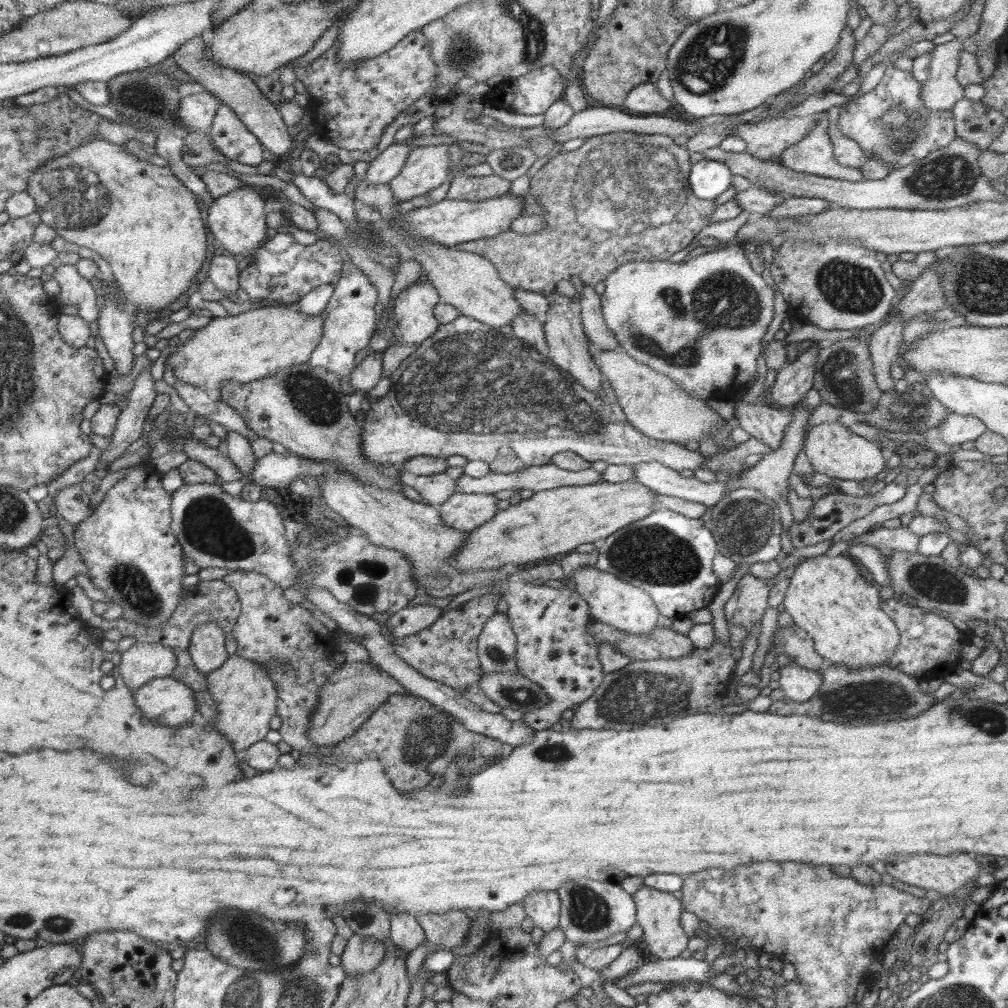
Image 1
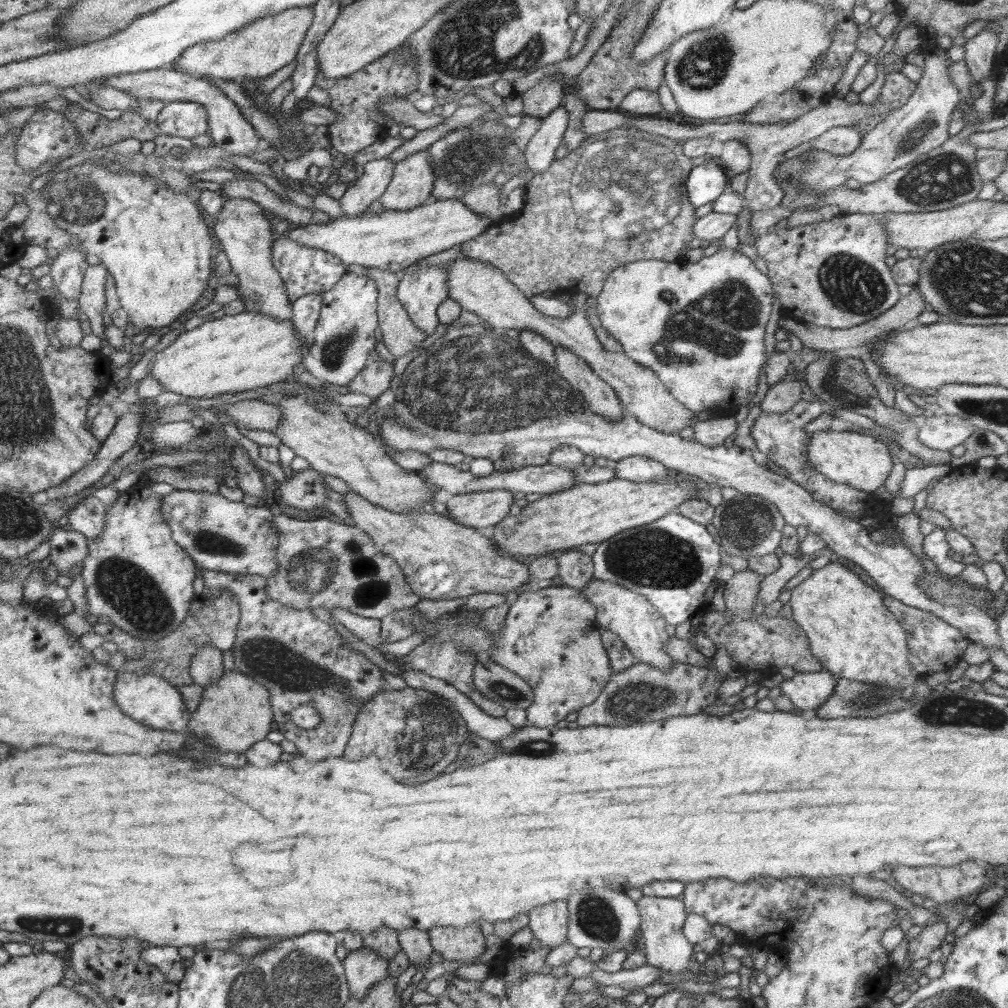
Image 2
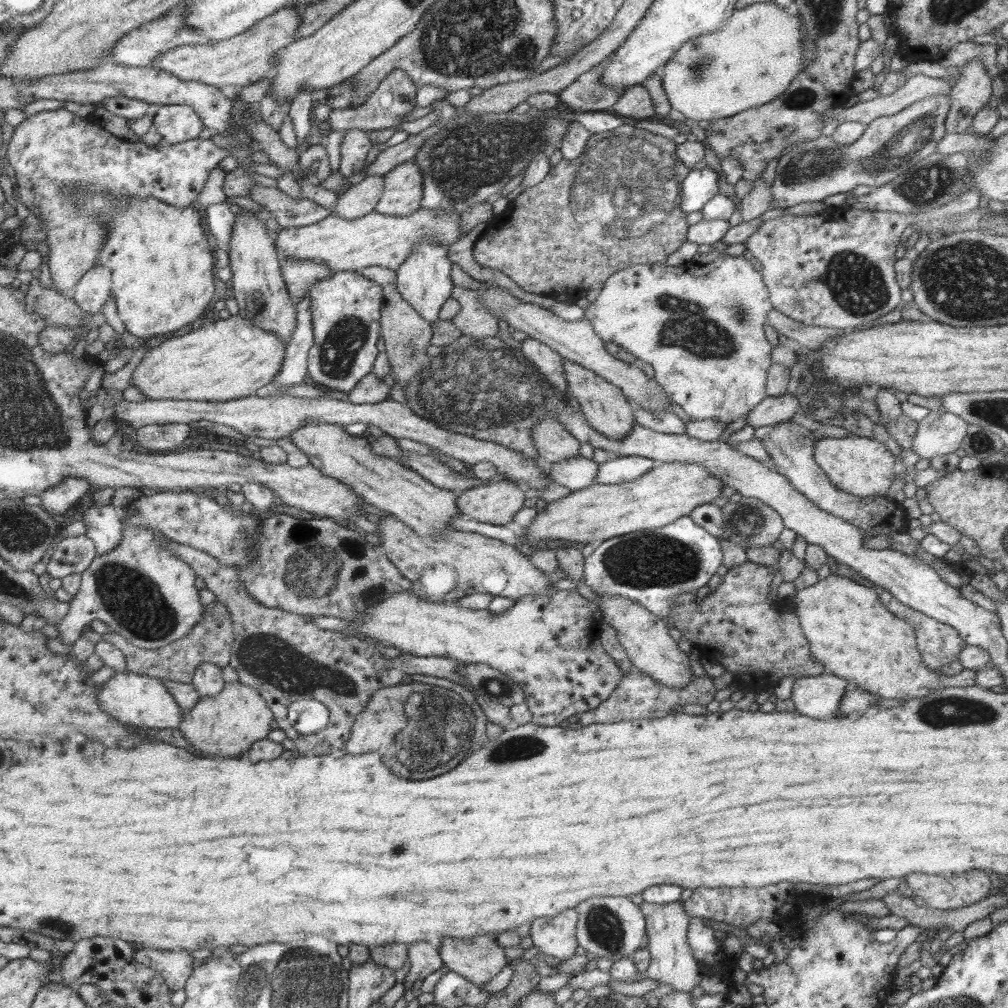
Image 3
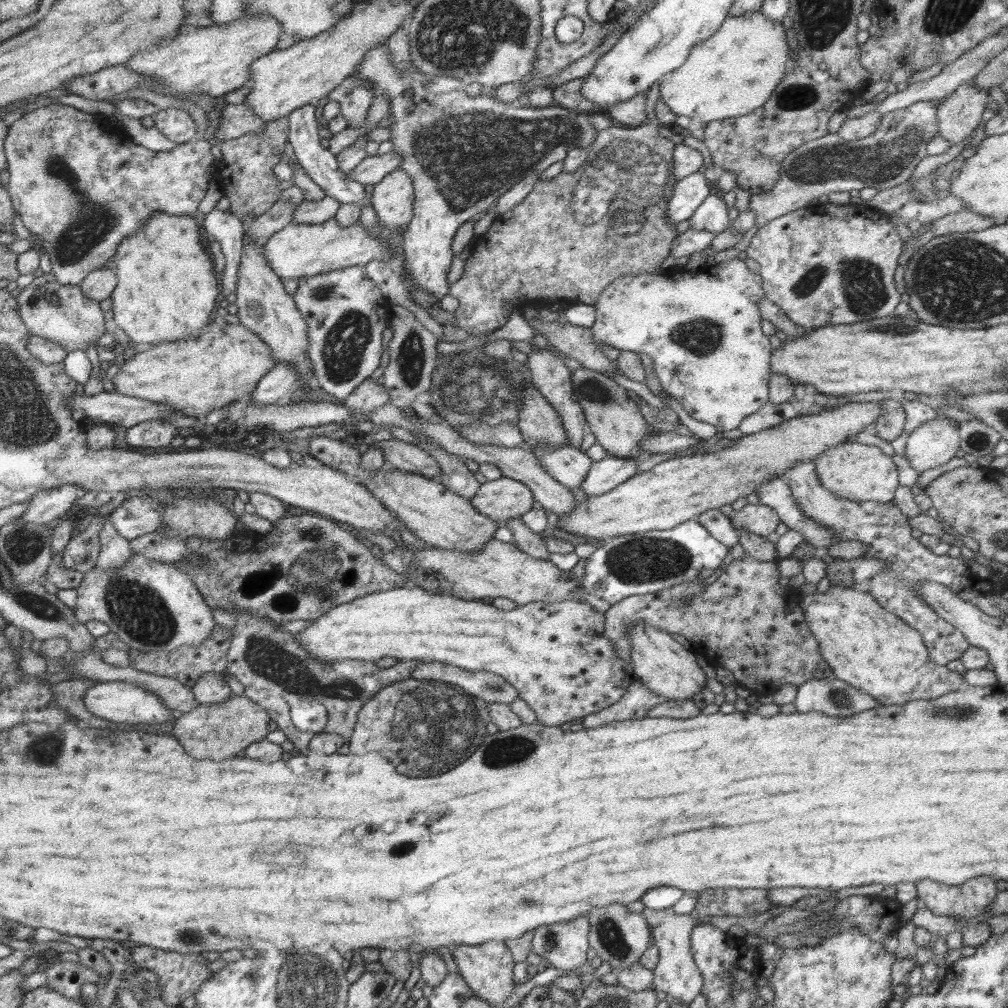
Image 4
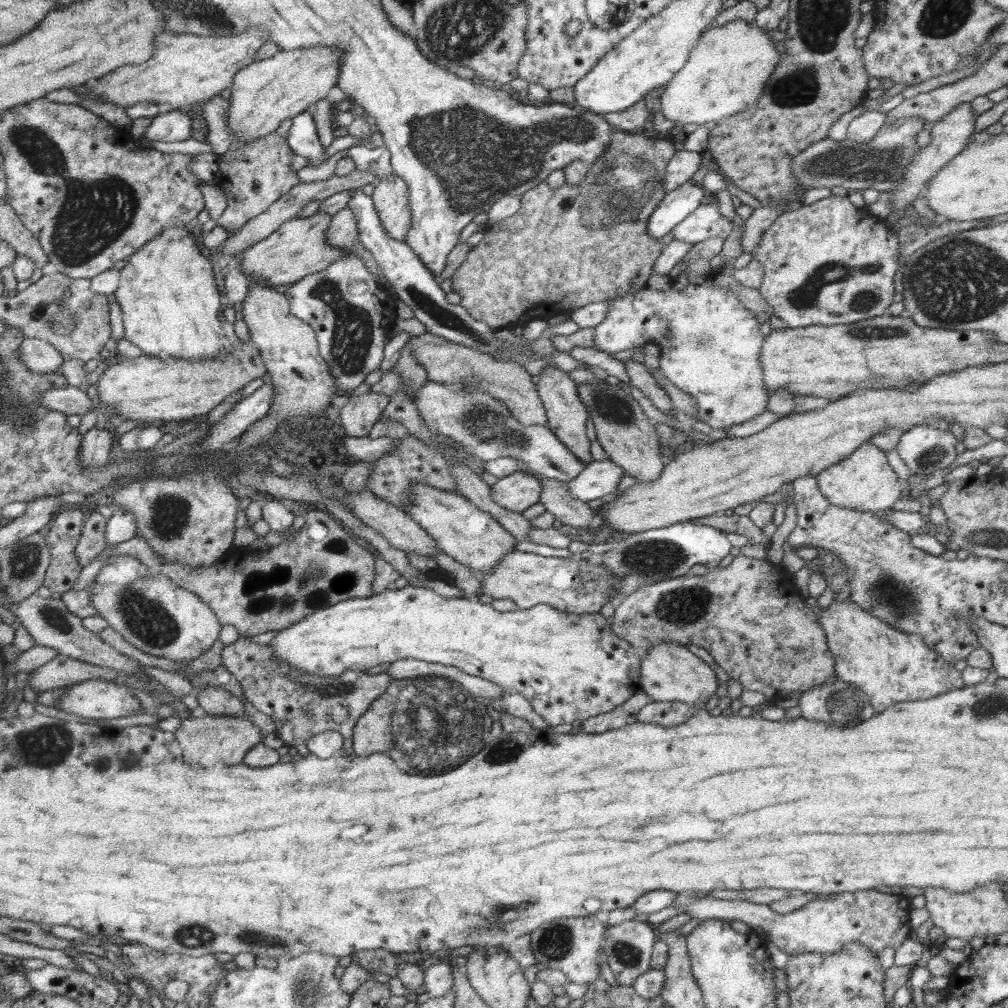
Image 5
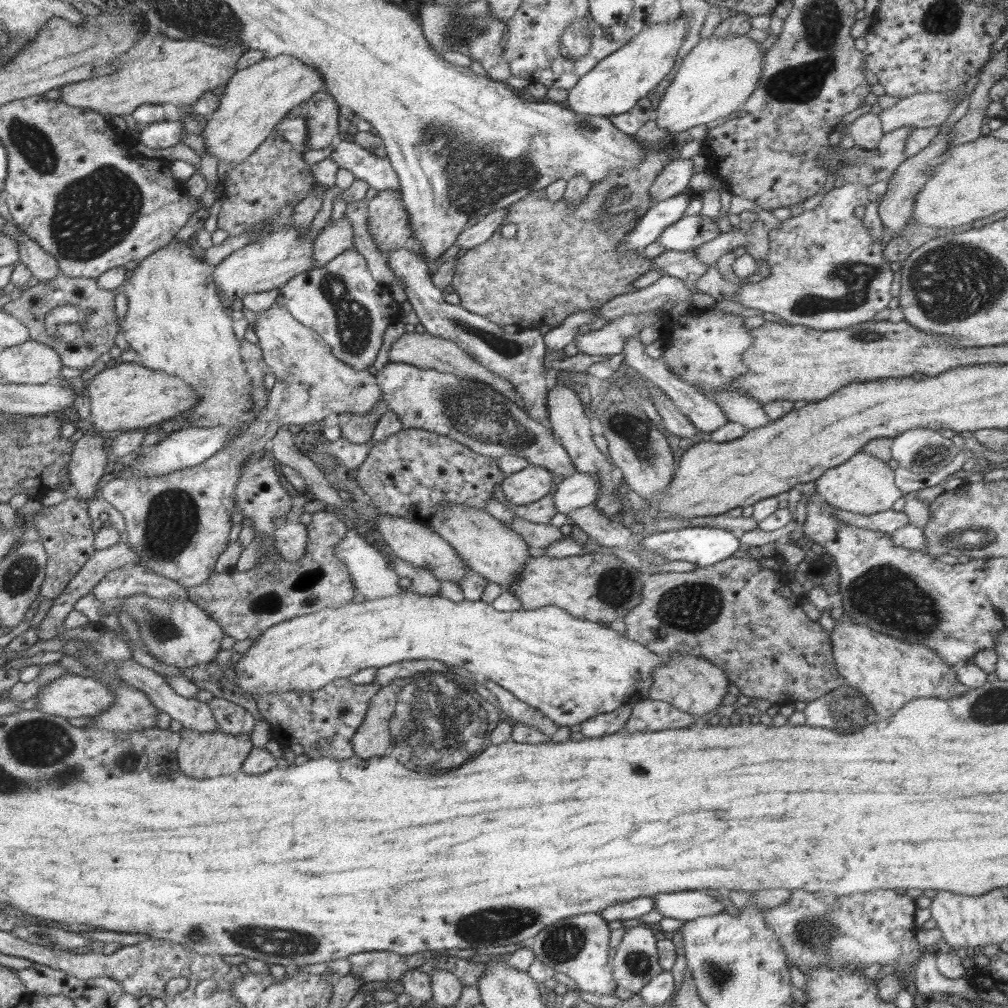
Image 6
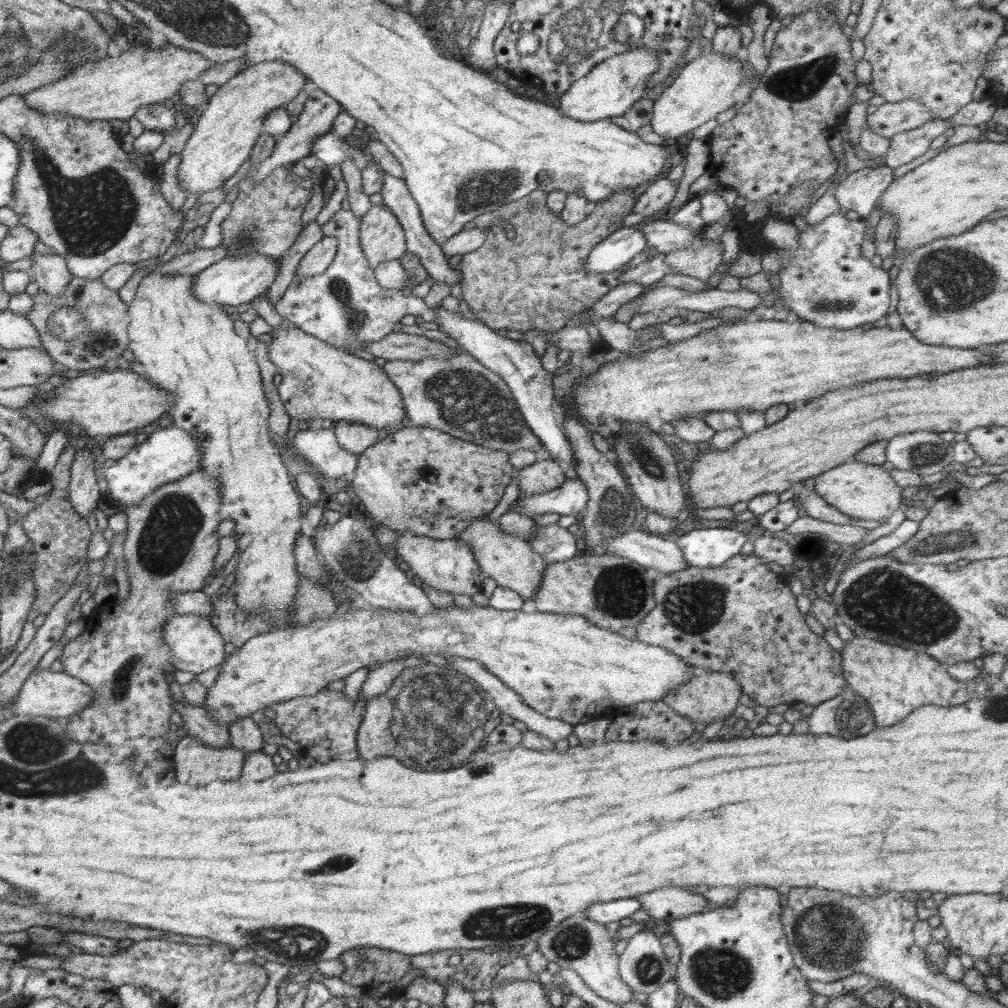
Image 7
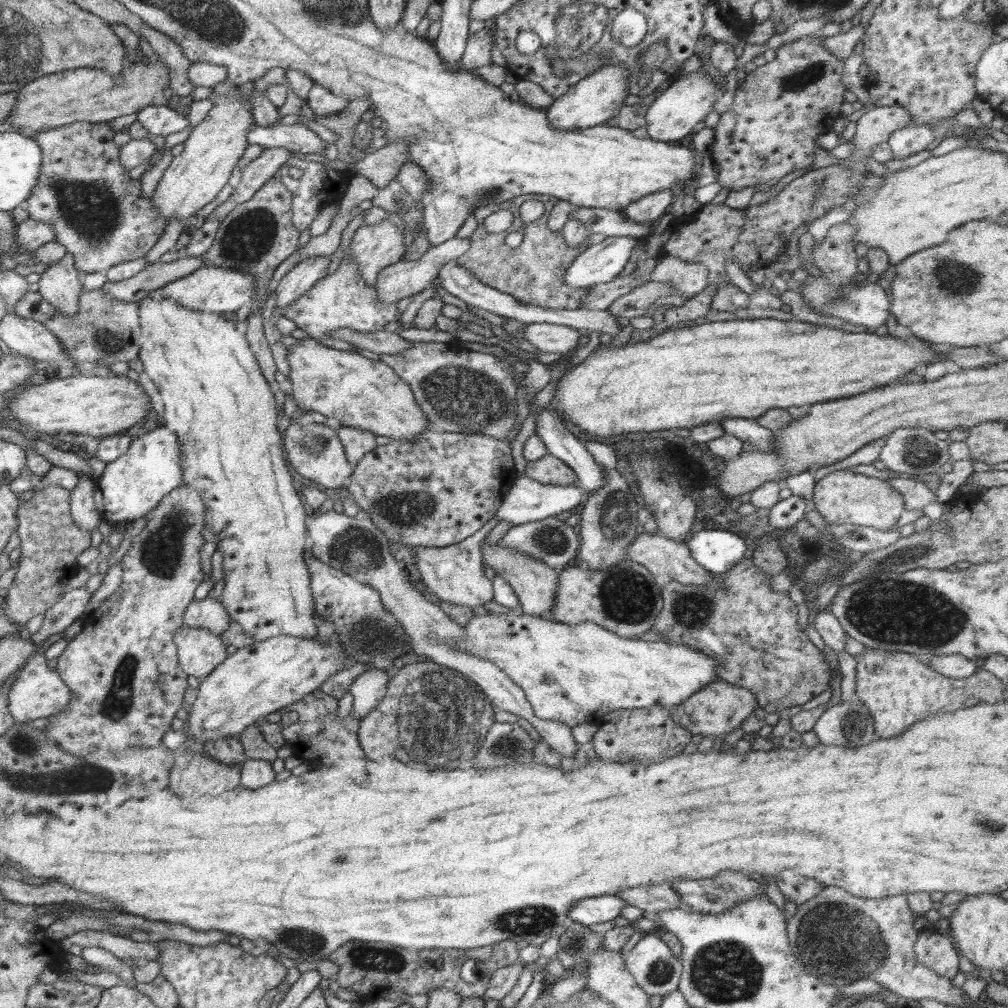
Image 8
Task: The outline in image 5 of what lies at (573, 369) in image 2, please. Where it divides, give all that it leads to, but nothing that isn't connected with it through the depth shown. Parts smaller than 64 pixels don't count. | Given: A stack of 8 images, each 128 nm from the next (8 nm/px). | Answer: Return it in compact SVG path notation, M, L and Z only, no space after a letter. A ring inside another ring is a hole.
M604 380L601 383L580 383L577 386L580 400L587 407L589 417L596 429L596 438L605 450L608 459L623 468L626 475L636 477L637 482L652 482L658 480L664 468L662 455L660 455L660 444L654 423L642 411L631 394L627 394L612 380Z

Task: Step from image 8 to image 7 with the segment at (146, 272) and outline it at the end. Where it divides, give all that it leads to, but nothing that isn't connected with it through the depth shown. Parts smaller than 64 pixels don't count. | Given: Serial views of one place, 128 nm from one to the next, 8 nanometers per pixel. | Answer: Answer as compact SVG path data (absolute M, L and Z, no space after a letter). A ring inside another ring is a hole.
M226 248L196 249L195 252L181 253L165 264L161 264L160 274L164 276L197 276L202 270L228 257Z

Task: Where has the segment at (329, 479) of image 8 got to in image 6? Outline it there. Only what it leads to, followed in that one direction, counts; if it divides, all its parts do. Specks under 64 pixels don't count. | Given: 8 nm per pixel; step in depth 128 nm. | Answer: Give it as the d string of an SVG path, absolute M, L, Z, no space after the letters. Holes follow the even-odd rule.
M341 436L336 441L326 440L323 445L314 445L314 447L318 447L319 452L326 452L326 454L334 456L334 458L340 460L339 462L342 462L351 473L354 473L366 460L373 445L374 441L372 440L364 444L356 444Z

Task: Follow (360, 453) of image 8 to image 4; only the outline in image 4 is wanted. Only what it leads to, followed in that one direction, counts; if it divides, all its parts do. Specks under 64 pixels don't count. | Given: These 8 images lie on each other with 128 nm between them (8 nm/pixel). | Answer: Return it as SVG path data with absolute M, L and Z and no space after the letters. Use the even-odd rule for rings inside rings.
M370 378L363 380L354 390L343 400L353 416L348 424L350 428L359 421L365 420L367 414L383 404L389 402L389 394L384 385L376 383Z

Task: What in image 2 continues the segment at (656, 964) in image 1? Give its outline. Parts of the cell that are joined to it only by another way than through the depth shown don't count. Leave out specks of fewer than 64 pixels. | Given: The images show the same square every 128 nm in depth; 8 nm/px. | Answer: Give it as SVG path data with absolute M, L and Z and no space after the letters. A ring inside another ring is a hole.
M646 965L636 969L622 969L611 973L596 967L590 977L602 986L618 986L618 988L624 990L636 991L647 984L652 984L662 975L662 969Z

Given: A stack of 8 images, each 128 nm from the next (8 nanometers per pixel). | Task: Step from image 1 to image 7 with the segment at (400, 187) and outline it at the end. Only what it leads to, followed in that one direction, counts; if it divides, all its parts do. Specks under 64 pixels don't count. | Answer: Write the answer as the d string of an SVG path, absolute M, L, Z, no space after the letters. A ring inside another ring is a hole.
M385 205L372 206L362 217L359 239L370 270L407 253L402 226Z

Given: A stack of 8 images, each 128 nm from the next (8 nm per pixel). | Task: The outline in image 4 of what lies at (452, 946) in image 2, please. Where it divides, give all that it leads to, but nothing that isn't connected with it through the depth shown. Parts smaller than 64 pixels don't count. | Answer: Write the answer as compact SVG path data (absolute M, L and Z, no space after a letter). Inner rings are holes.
M488 941L479 945L455 945L451 949L452 959L458 967L456 972L480 999L497 1005L509 999L513 988L517 985L512 973L516 963L505 941Z

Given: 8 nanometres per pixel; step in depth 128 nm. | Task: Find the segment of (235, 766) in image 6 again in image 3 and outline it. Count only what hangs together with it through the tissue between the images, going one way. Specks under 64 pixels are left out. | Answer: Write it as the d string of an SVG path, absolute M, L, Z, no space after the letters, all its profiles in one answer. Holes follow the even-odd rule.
M237 681L225 683L222 692L214 696L201 697L192 710L183 714L178 730L202 757L236 758L238 755L245 757L254 742L267 738L273 720L272 711L258 692Z

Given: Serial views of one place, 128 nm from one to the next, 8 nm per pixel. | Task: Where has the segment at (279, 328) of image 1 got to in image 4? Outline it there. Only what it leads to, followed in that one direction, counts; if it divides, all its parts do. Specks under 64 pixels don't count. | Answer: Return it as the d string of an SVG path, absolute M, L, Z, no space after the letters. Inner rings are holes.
M227 323L225 327L210 325L205 330L186 342L162 343L131 352L129 359L120 364L120 371L112 379L115 391L150 402L164 403L170 405L175 414L202 419L213 410L246 399L258 381L275 365L268 346L242 323Z

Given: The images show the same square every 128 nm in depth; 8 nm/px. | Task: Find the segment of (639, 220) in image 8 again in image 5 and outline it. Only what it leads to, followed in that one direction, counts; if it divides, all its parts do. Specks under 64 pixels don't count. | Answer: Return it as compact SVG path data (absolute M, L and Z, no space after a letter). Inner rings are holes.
M686 149L675 151L665 168L664 190L666 192L674 190L690 180L702 166L702 162L699 152Z

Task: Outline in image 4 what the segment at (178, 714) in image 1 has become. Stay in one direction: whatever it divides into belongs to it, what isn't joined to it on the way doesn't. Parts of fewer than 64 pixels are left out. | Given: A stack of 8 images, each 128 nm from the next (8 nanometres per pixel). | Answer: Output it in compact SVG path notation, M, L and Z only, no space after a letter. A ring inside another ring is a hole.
M122 681L98 682L86 692L82 701L91 714L111 723L161 725L175 721L175 718L171 716L171 710L164 706L160 698L156 698L154 694L138 688L134 683Z

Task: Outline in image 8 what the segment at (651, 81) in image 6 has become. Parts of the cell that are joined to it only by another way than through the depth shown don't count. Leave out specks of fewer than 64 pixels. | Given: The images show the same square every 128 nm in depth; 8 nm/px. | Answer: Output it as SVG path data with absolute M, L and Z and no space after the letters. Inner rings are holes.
M624 64L604 65L582 80L574 83L566 93L545 109L549 123L555 129L585 129L591 126L604 125L614 118L629 94L630 69Z

